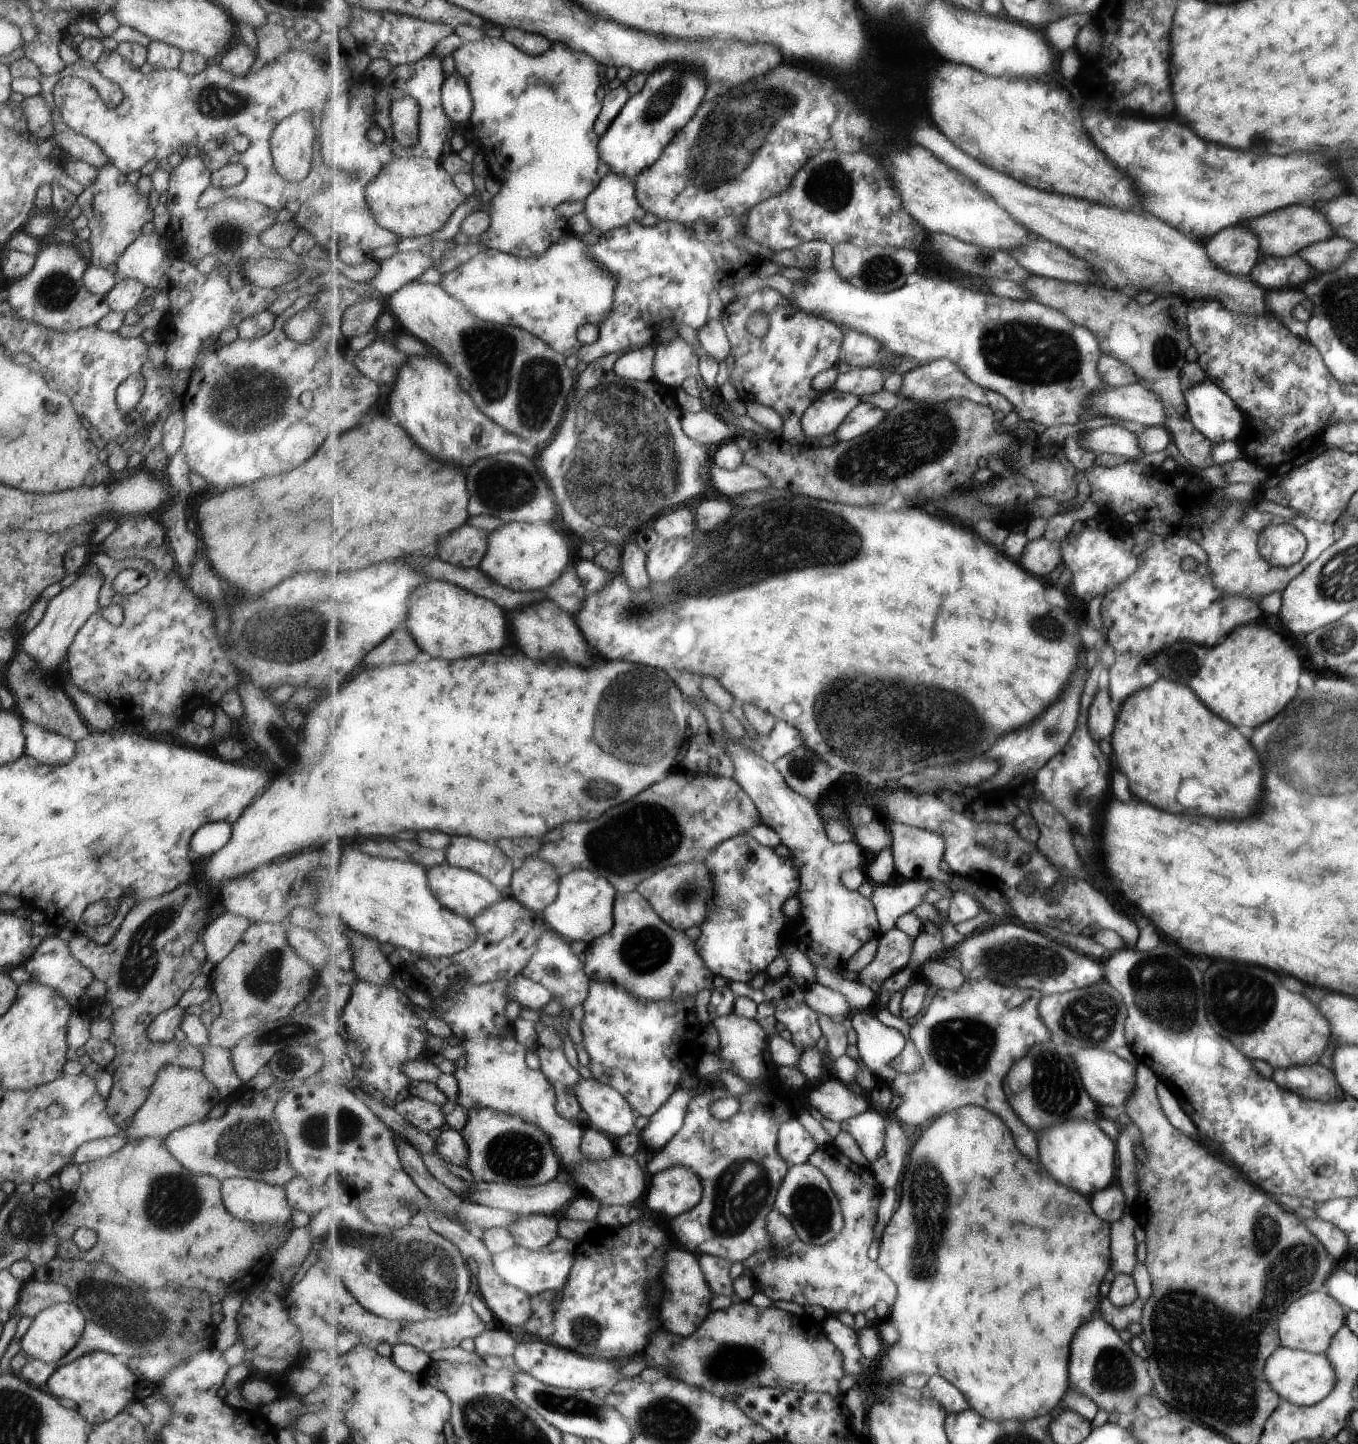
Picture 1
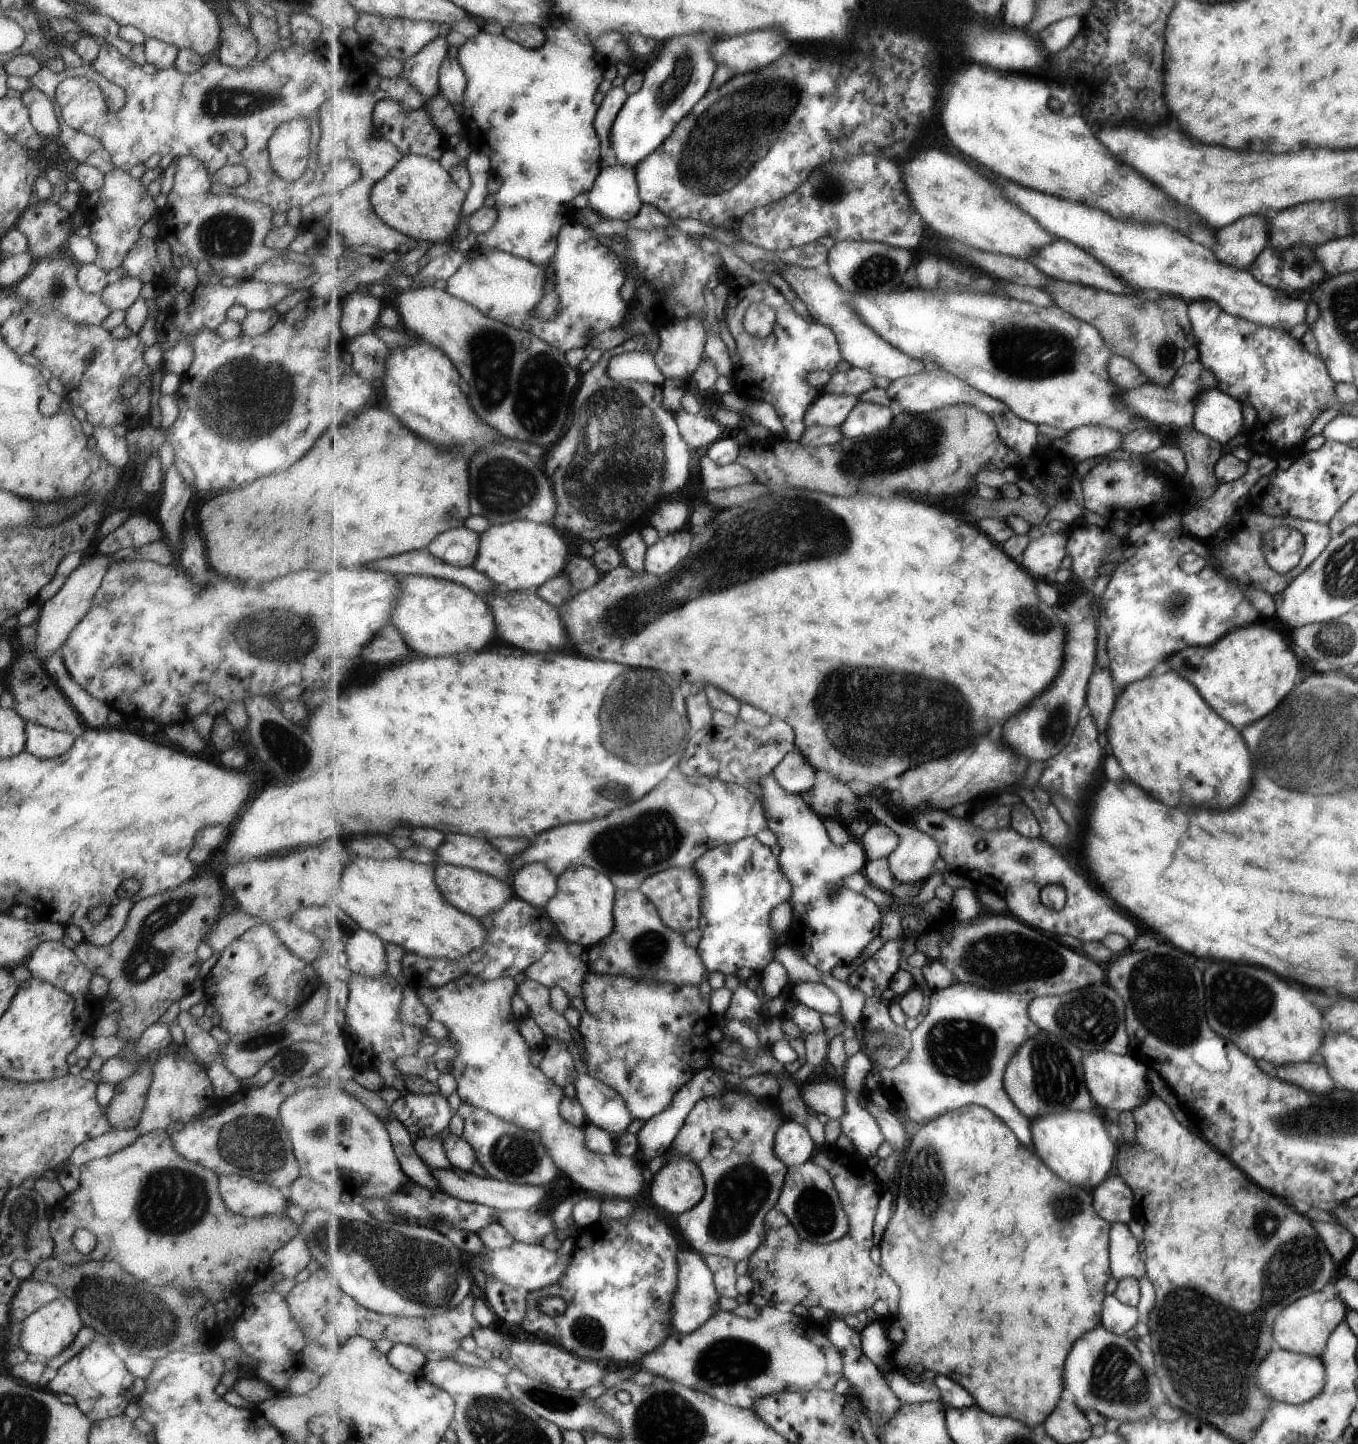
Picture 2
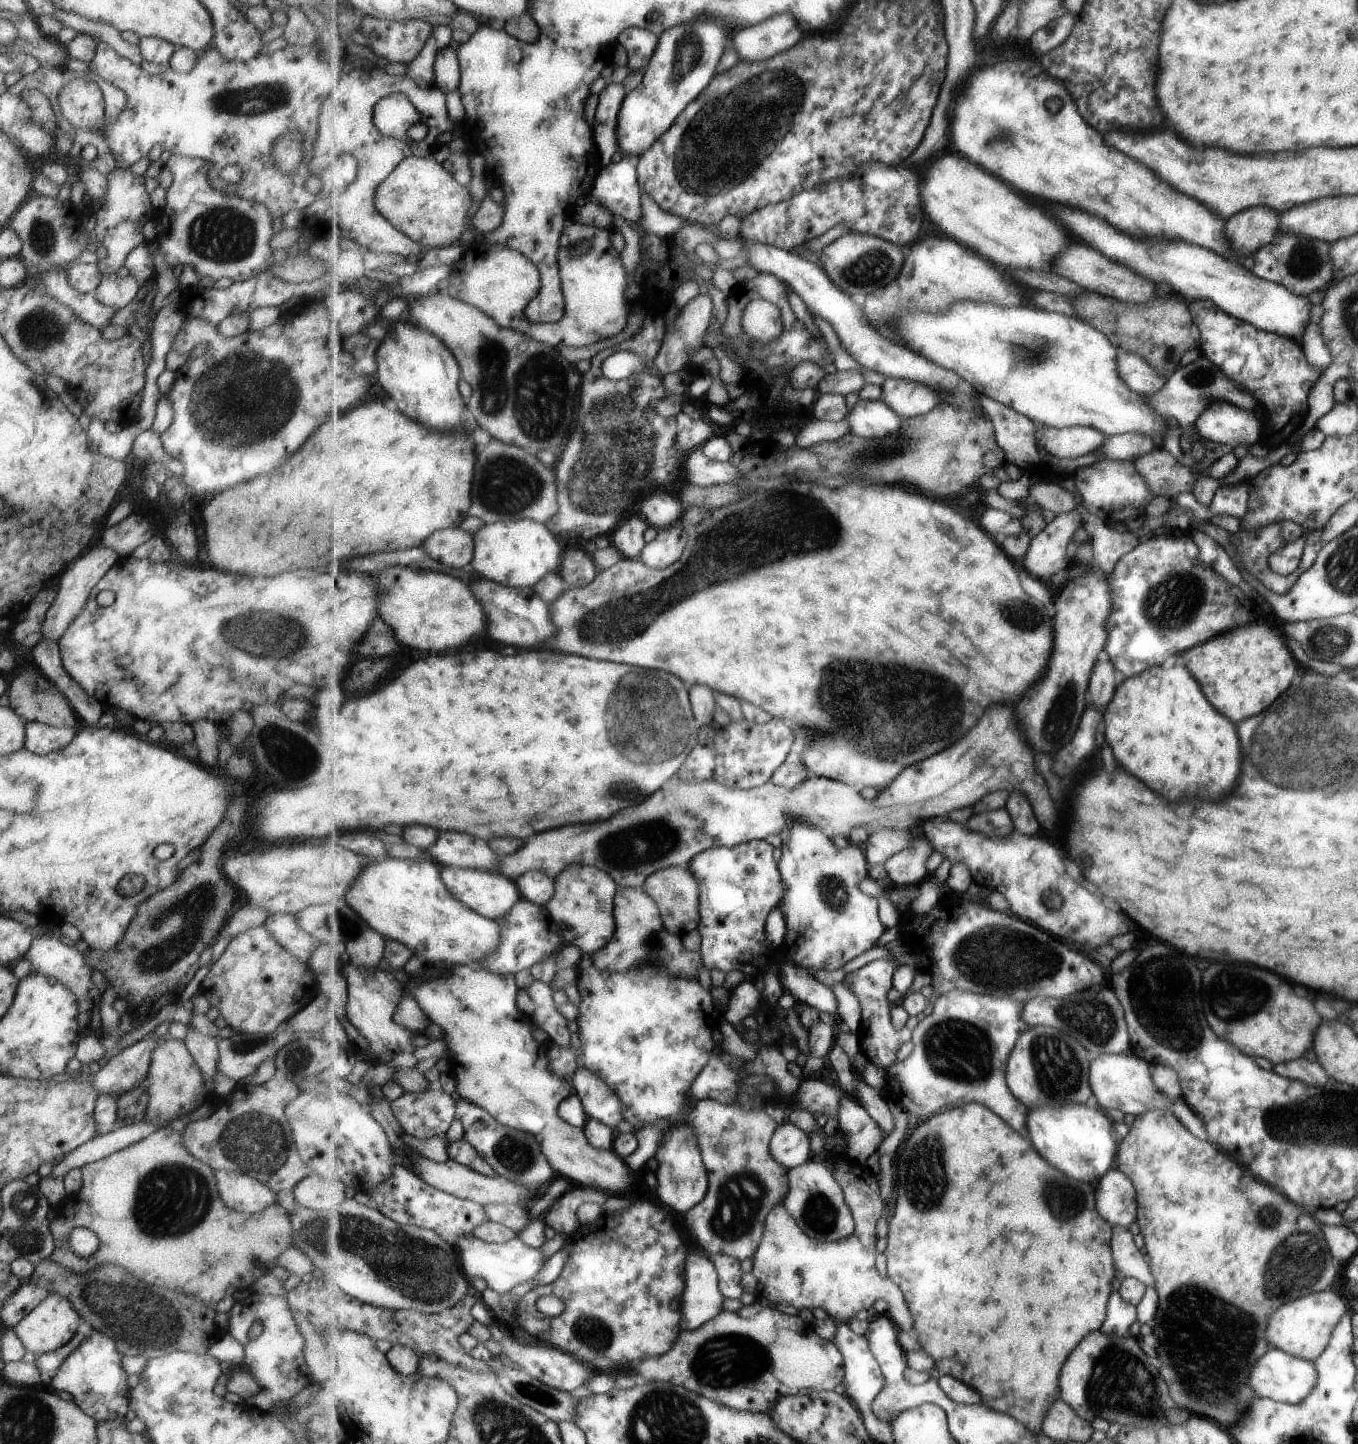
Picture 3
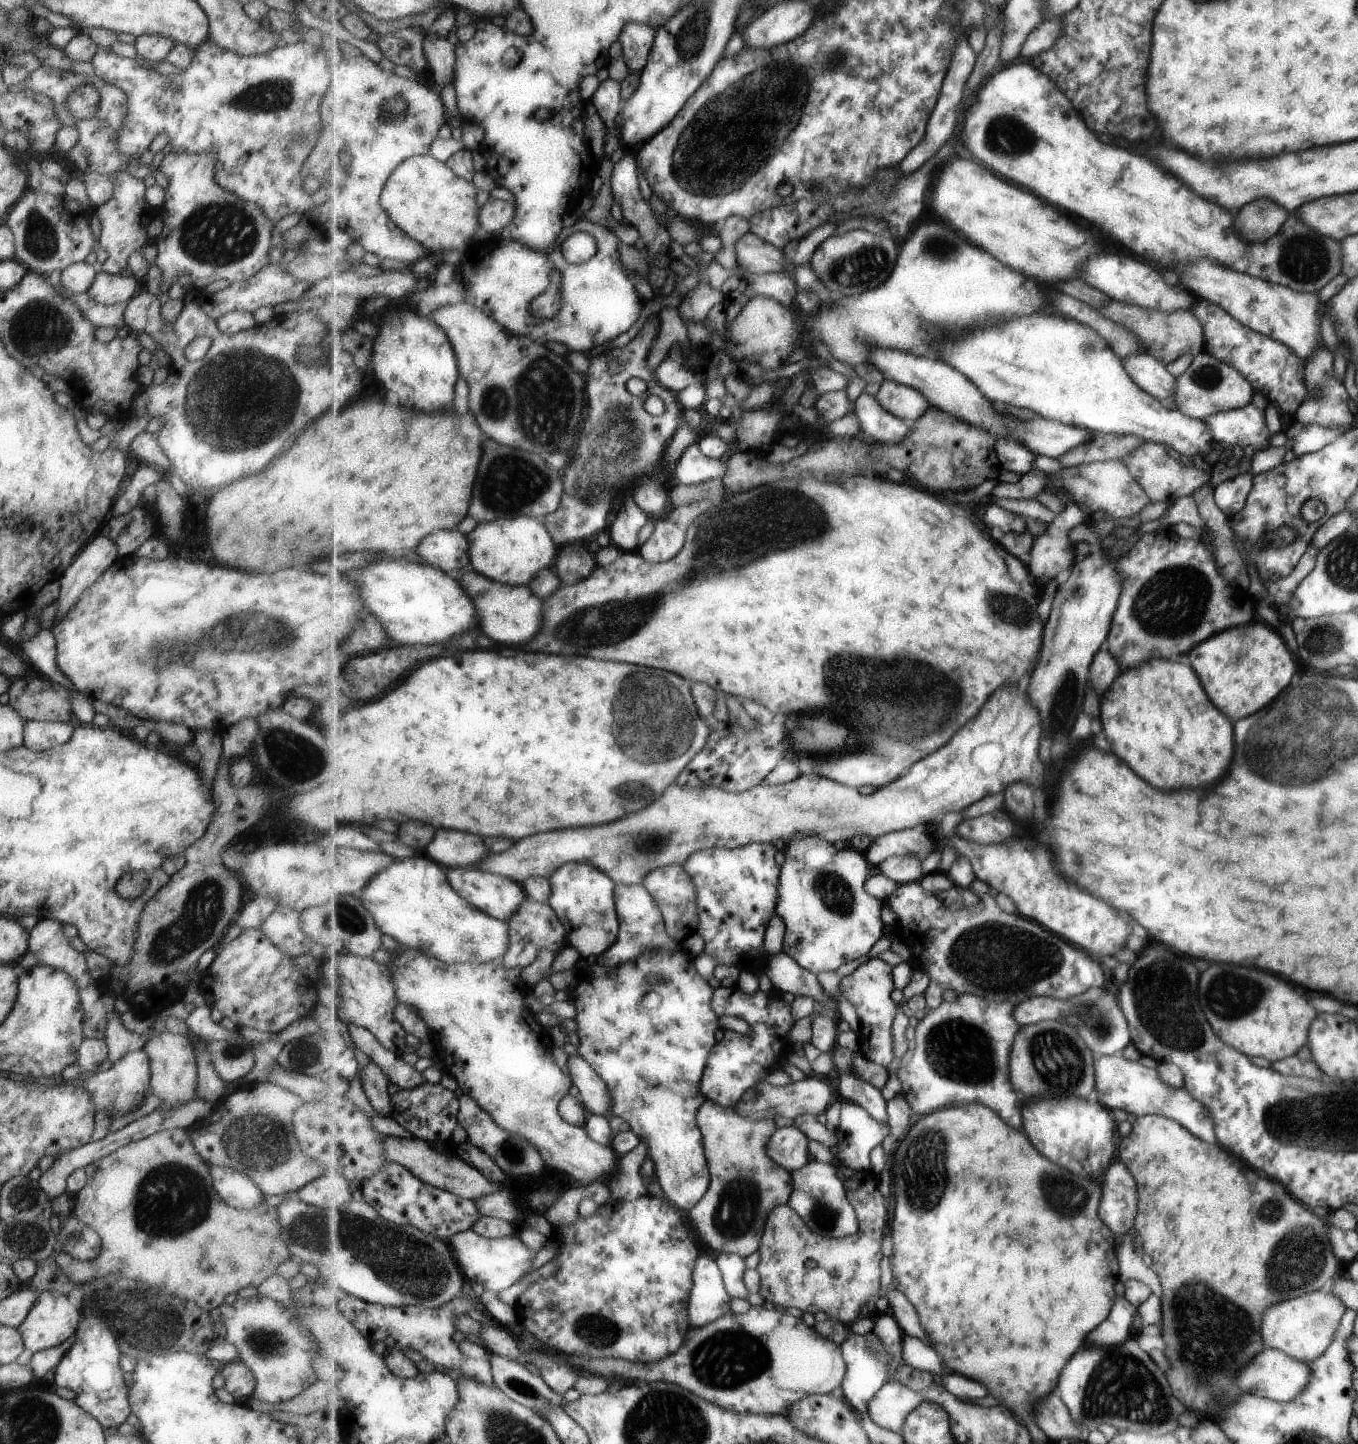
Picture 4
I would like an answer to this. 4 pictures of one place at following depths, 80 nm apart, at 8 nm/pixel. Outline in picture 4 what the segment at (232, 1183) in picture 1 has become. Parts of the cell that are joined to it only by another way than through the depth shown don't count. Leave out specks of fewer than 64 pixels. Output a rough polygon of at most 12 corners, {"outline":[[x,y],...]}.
{"outline":[[207,1164],[213,1190],[236,1209],[263,1203],[263,1194],[243,1173]]}

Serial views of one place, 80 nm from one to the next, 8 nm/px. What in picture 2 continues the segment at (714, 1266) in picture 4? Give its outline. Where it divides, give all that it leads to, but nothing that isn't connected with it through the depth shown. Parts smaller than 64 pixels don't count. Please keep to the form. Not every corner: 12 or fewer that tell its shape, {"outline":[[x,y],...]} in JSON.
{"outline":[[678,1252],[674,1330],[688,1335],[719,1311],[713,1269]]}

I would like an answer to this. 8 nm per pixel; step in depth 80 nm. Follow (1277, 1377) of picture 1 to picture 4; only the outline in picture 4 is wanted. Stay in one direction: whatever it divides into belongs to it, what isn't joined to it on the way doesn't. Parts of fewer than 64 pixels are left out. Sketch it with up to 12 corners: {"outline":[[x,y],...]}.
{"outline":[[1264,1348],[1236,1384],[1285,1402],[1311,1380],[1309,1364]]}

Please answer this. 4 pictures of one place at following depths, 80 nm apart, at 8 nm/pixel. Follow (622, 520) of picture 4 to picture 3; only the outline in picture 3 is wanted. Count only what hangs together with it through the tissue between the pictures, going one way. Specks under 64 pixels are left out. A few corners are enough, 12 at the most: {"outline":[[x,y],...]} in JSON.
{"outline":[[635,513],[623,520],[610,542],[623,556],[639,559],[649,522]]}

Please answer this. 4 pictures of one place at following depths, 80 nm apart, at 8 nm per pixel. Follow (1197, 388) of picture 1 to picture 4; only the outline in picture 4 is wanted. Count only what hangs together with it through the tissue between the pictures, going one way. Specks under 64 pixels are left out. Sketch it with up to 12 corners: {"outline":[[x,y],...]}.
{"outline":[[1252,403],[1206,416],[1216,445],[1269,446]]}

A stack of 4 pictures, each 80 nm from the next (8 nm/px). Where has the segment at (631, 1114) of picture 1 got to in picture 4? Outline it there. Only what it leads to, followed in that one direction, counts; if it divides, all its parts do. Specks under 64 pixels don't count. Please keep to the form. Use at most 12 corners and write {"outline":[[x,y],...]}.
{"outline":[[569,1049],[567,1066],[593,1115],[614,1107],[608,1084],[592,1064]]}

